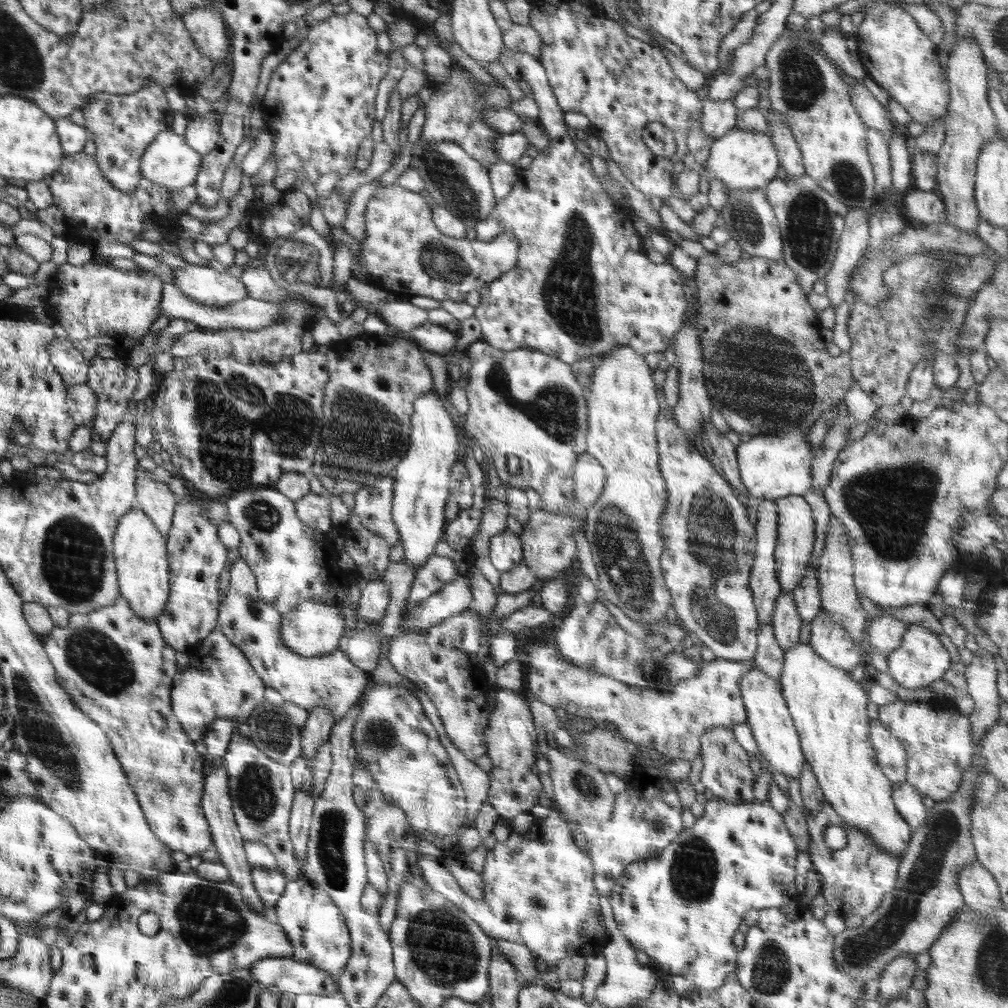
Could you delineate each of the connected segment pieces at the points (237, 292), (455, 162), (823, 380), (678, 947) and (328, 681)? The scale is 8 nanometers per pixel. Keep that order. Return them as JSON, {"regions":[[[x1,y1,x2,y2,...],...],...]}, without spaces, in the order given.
{"regions":[[[190,263,182,268,173,268,173,282,188,299,193,302,212,307,222,307,232,302,242,302,248,298,248,291,240,278,226,272,218,272,211,267,193,265]],[[419,138,411,151,410,167,414,167,425,182,424,192,431,204,445,206,468,228,490,216,495,199,489,172,478,159,472,158,459,144,452,141,433,142]],[[716,252,697,258,695,284,700,301,698,335,702,334,704,382,711,405,736,433,756,437,810,431,824,412,836,410,852,388,848,352,835,359,827,352,821,341,821,322,797,280,784,259,745,255,739,261,723,263]],[[712,798,706,800,704,814,696,819,696,823,690,829,685,829,676,839,668,844,658,855,652,857,649,861,638,861,629,864,624,869,622,876,616,881,609,900,612,907,612,914,616,921,618,930,625,935,631,947,634,948,642,958,652,958,656,963,658,971,654,972,656,976,661,977,663,982,670,982,678,994,686,995,691,990,716,990,726,982,726,977,736,970,737,951,732,943,734,934,739,930,738,926,744,919,744,913,748,910,758,910,759,912,766,908,781,908,790,905,799,898,799,890,795,885,797,877,796,862,798,850,790,830,787,828,783,816,778,814,772,808,769,801,753,801,750,803,728,803,724,799]],[[238,557,231,567,229,587,220,603,218,628,242,651,252,670,258,674,266,687,274,688,285,701,308,712,315,706,323,706,330,711,334,723,341,720,347,710,361,698,363,688,369,682,370,673,356,666,338,648,330,654,310,658,290,650,281,640,281,612,260,598,256,578,247,562]]]}

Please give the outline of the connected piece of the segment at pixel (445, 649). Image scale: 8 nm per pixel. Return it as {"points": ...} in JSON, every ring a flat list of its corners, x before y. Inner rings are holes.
{"points":[[466,609,445,618,442,622,430,628,413,628,409,632,400,631,400,636,391,639,387,655,396,672,419,685,426,693,426,696,432,700,444,725,446,736,472,762,475,762,482,754,487,754,485,730,489,726,491,713,488,706,487,692,490,688,495,688,488,682,485,669,476,655,480,650,480,638,479,615,474,609]]}

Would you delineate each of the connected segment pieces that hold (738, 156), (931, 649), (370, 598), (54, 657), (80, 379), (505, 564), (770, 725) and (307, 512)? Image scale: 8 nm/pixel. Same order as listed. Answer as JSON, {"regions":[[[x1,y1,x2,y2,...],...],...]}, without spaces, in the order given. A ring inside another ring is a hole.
{"regions":[[[738,127,733,128,724,136,716,138,710,147,707,162,704,163,706,163,703,166,705,174,720,182,725,182,728,190,764,188,776,176,776,172,780,168,777,150,767,131,758,132]],[[908,624,901,645,886,655,890,678,894,678,902,688,908,690,927,687,932,682,942,679,950,666,950,654,940,639,933,631,918,624]],[[368,581,364,584,358,600,357,613,368,622,376,622,385,615,389,602,390,595,384,581]],[[118,597,114,601,114,604,102,607,94,612,88,614,71,614,69,623,64,628,54,627,50,634,44,636,43,641,45,642,46,654,49,655,54,666,57,667,58,676,62,676,62,686,65,686,65,689,73,695,74,702,78,706,81,706,81,710,85,711,94,722,97,722,98,726,101,726,111,739,113,750,117,758,121,761,122,768,125,768,126,775,129,776,129,782,133,786,138,800,141,802,141,807,145,810,146,819,149,820,149,825,153,828,154,835,172,851,182,851,190,857,194,855,200,856,205,850,214,846,212,831,210,831,210,826,208,826,201,806,201,799,203,798,204,758,196,751,195,743,186,736,177,718,172,714,171,685,178,674,179,666,174,655,175,650,169,644,166,644,166,641,161,637,158,623,146,621,130,606,130,603,124,597]],[[54,339,49,345,49,354,52,356,53,366,61,372,67,386,87,382,89,366,82,354,68,339]],[[510,529,496,534,490,539,489,557,494,568,501,574,514,566,518,566,523,560,522,541,517,534]],[[753,662,751,669,740,679,740,694,747,710,745,722,752,731,758,750,761,752,762,762,770,765,772,772,780,772,798,781,805,758,801,749,798,731,783,697,781,683,768,678]],[[310,491,306,496,295,501,295,511,304,524,316,530,329,533,331,526,330,494]]]}

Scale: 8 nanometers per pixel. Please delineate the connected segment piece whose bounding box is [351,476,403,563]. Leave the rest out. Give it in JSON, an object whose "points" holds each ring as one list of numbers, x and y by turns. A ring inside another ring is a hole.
{"points":[[384,476,373,485,355,492,354,508,356,514,370,532,381,536,392,548,389,552,391,562,403,560,403,548,399,540,399,532,392,522,394,476]]}

